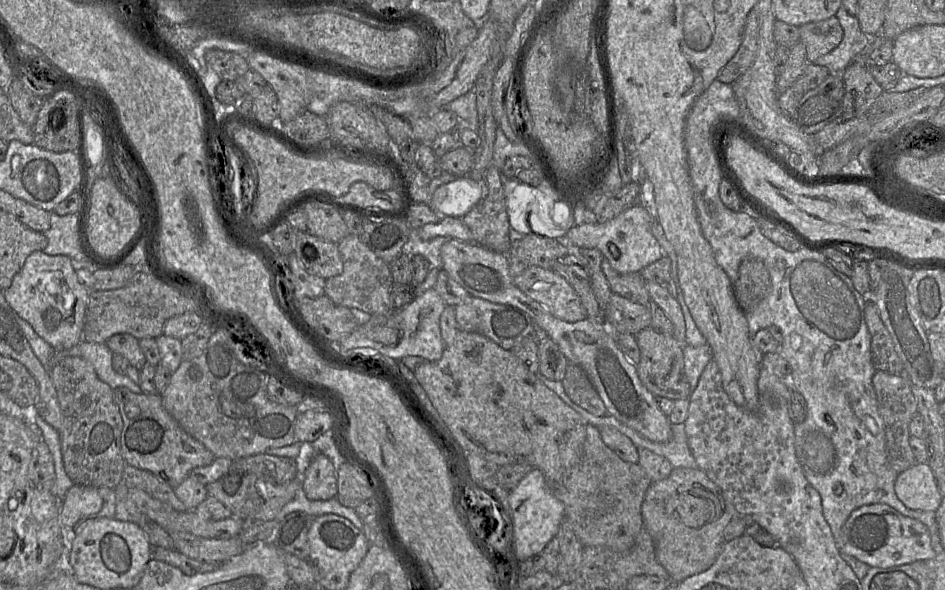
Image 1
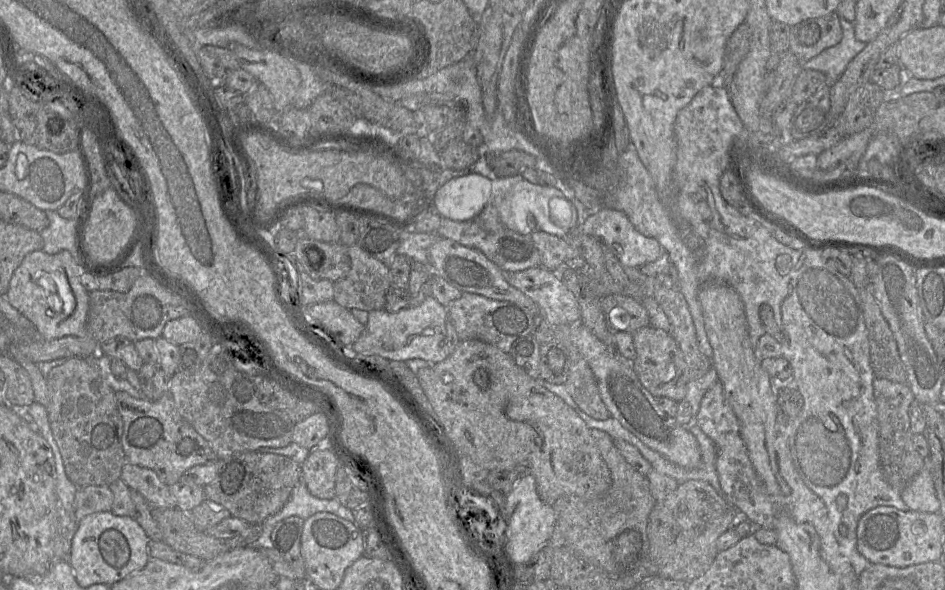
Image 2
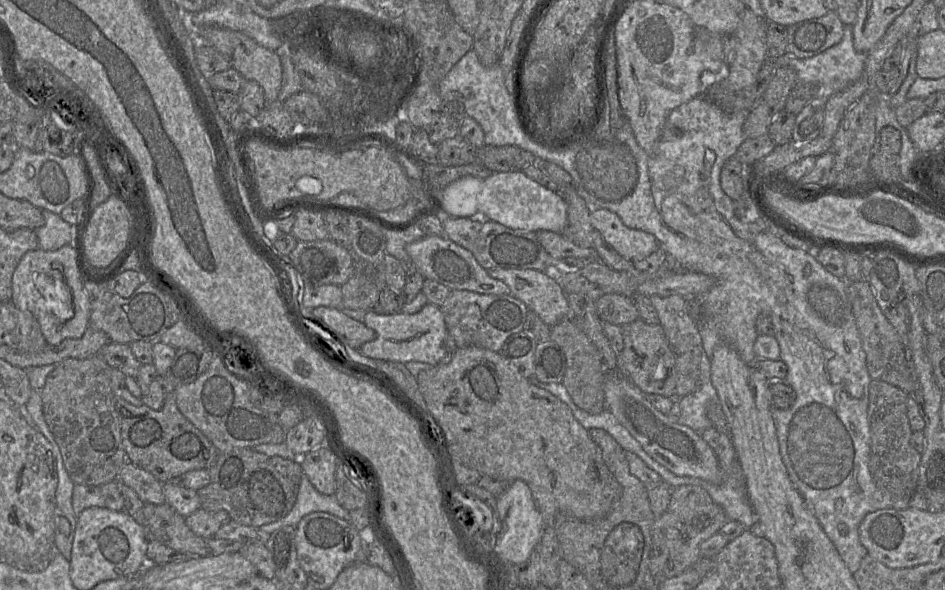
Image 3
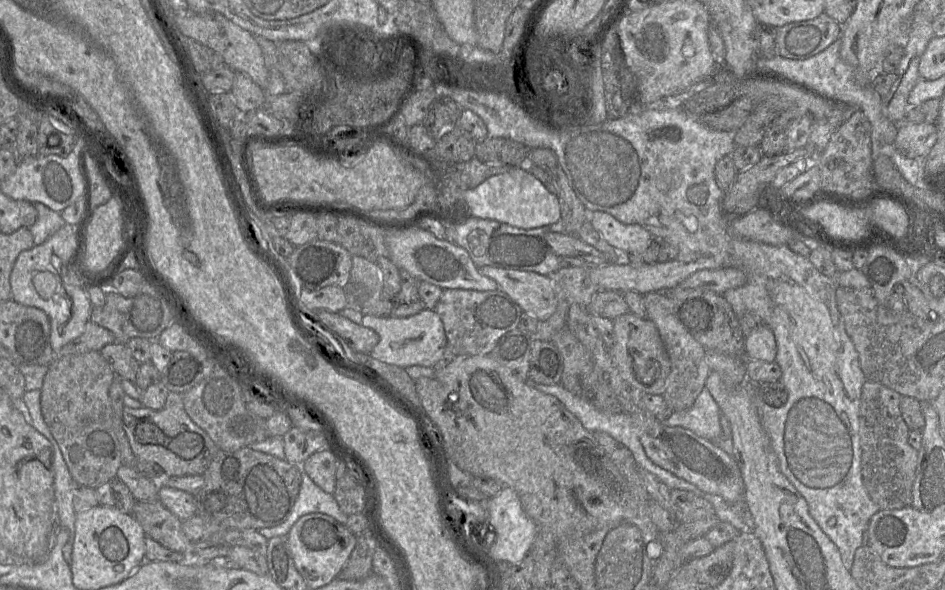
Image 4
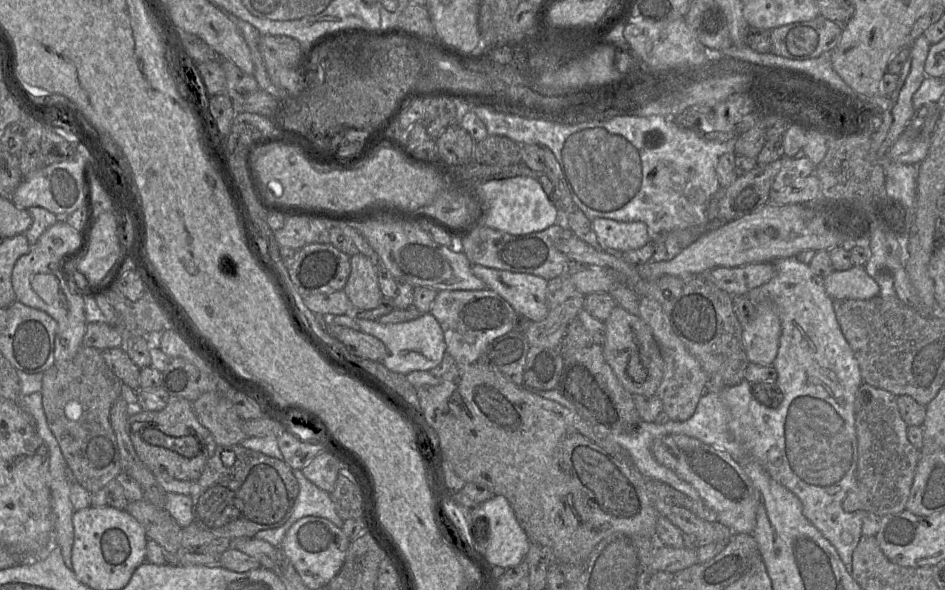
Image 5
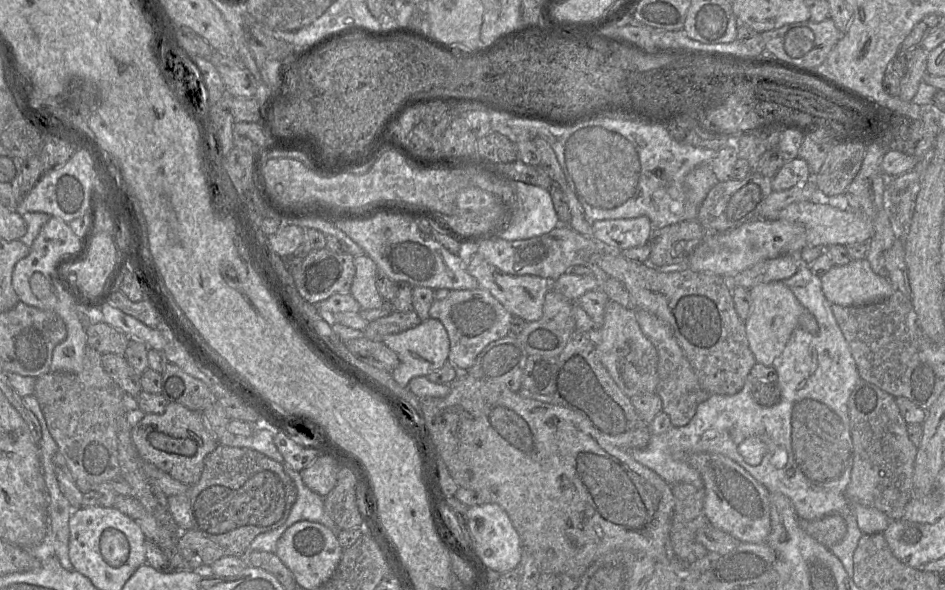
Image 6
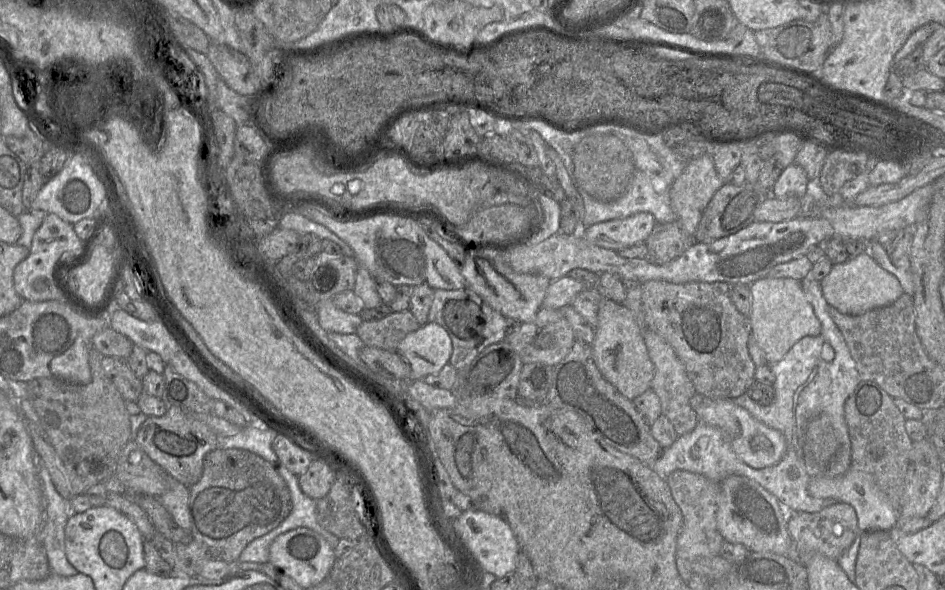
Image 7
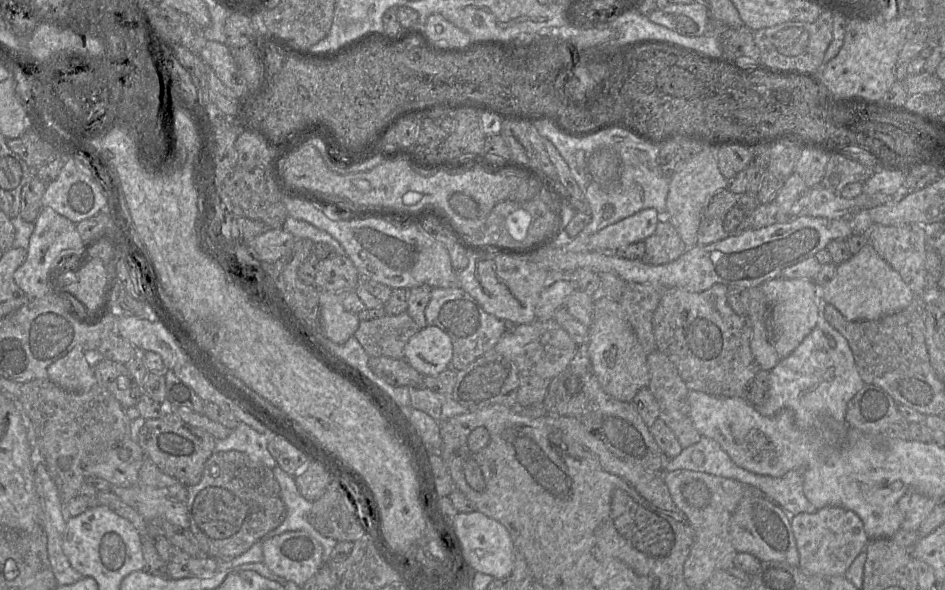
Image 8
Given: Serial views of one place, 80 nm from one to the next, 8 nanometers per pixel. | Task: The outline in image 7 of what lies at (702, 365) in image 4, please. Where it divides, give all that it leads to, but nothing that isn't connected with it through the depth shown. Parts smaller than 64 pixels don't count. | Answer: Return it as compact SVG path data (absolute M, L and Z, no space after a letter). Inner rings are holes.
M648 328L643 332L643 338L655 367L651 390L659 397L661 414L671 422L678 436L690 433L699 422L696 411L690 405L691 398L697 393L695 387L689 379L684 365L665 339Z

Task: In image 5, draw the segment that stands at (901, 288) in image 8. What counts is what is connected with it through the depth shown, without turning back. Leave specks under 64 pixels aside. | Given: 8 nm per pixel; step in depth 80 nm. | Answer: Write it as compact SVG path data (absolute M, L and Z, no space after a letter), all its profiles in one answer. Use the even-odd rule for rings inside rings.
M854 265L848 270L834 270L825 277L827 294L833 300L867 300L879 295L878 283L866 272L864 266Z

